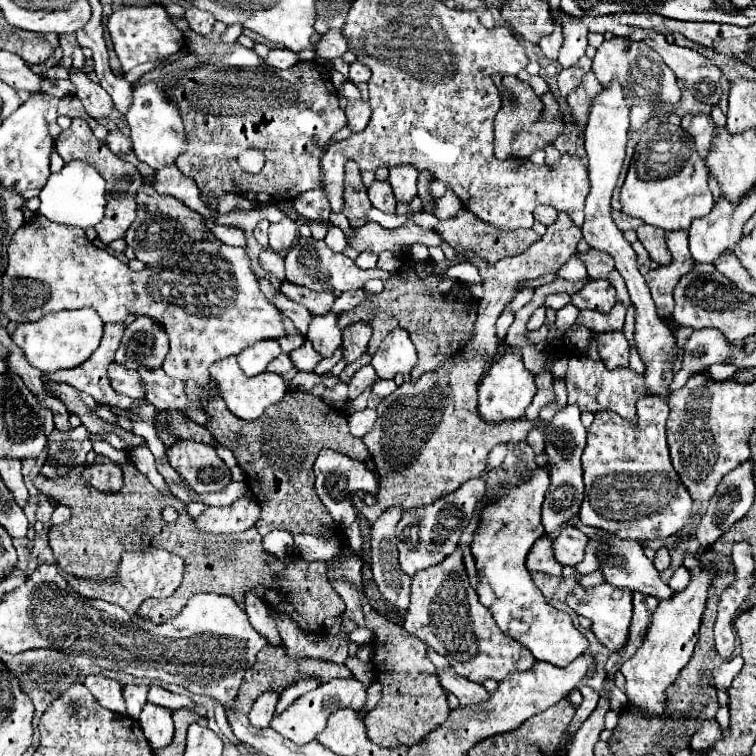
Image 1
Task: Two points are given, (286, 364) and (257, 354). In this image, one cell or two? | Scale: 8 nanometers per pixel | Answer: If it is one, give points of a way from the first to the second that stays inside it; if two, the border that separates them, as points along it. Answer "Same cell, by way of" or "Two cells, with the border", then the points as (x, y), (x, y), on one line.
Two cells, with the border (266, 371), (267, 366), (273, 360), (275, 360), (275, 358), (278, 358), (279, 354), (282, 353)

